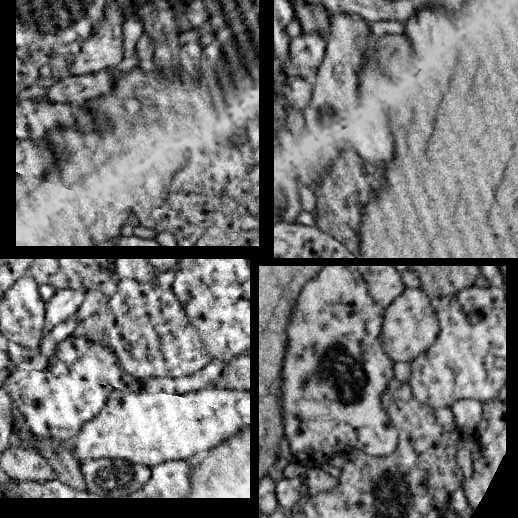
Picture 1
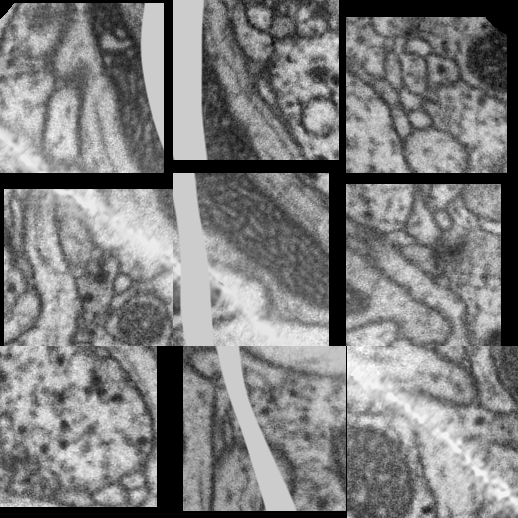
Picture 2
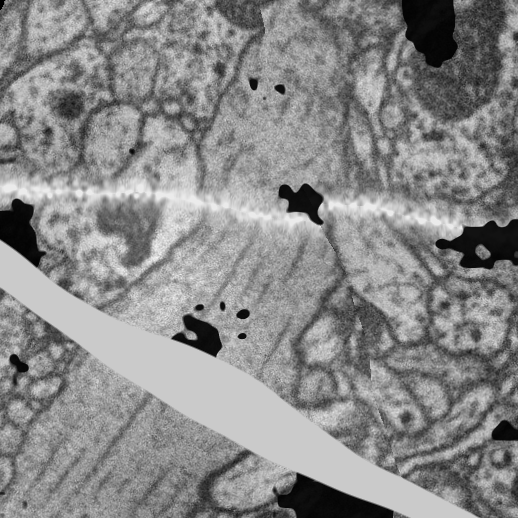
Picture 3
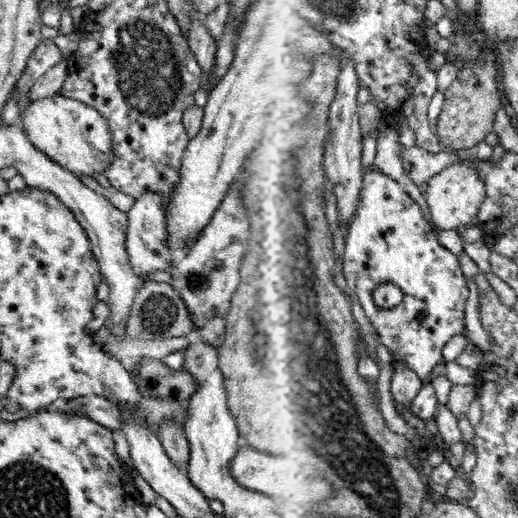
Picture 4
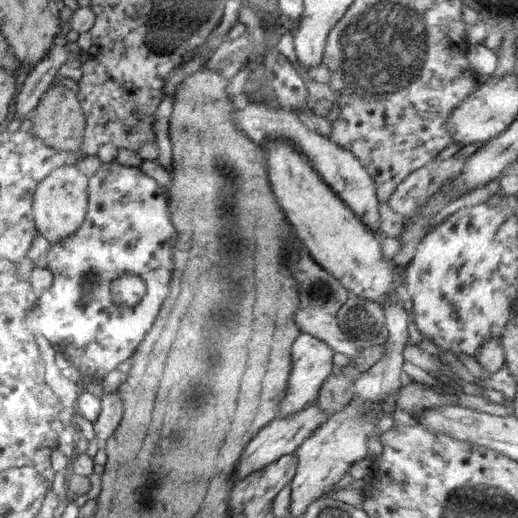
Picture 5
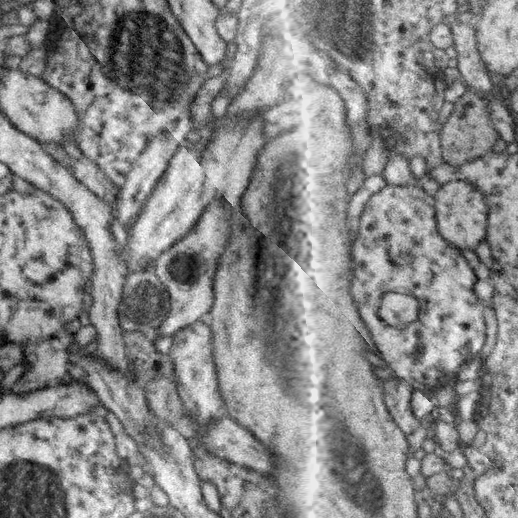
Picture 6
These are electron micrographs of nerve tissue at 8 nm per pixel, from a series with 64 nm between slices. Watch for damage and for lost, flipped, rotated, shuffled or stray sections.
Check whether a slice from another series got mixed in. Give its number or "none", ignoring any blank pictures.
none

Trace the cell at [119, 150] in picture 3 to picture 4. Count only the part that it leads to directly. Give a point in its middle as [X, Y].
[452, 197]

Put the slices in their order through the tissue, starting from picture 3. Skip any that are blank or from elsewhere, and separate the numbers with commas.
3, 1, 5, 6, 2, 4

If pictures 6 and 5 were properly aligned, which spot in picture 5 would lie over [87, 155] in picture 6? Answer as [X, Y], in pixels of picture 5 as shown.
[420, 167]

